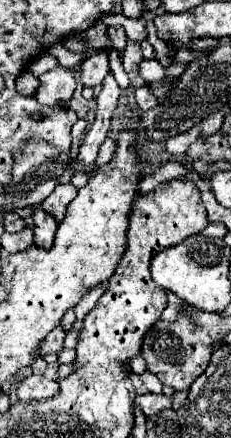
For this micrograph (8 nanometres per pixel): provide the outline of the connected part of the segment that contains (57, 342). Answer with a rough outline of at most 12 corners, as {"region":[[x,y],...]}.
{"region":[[55,328],[43,342],[39,358],[47,356],[47,350],[63,348],[63,330]]}

